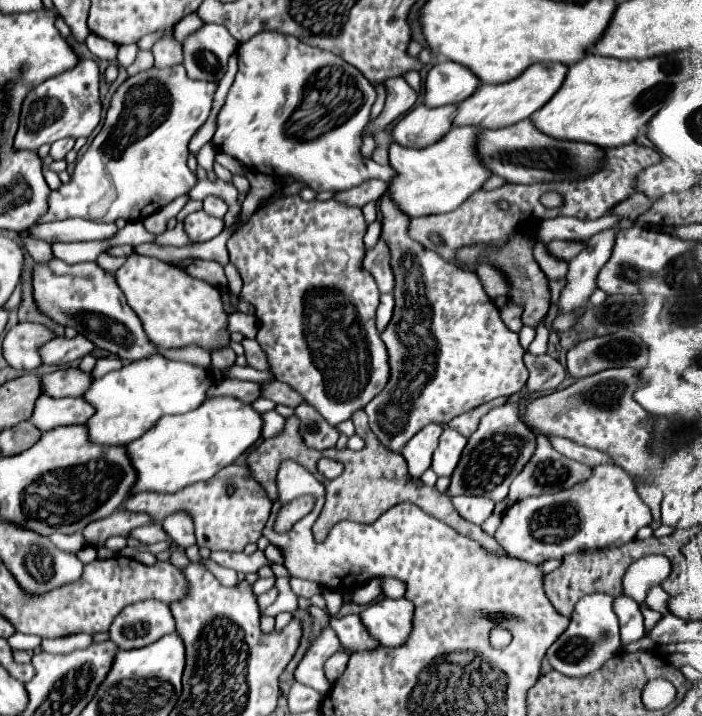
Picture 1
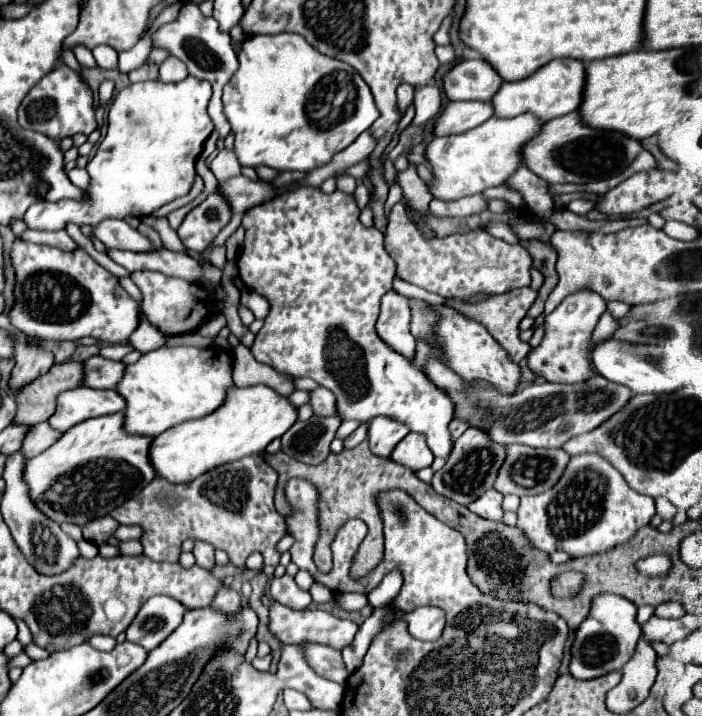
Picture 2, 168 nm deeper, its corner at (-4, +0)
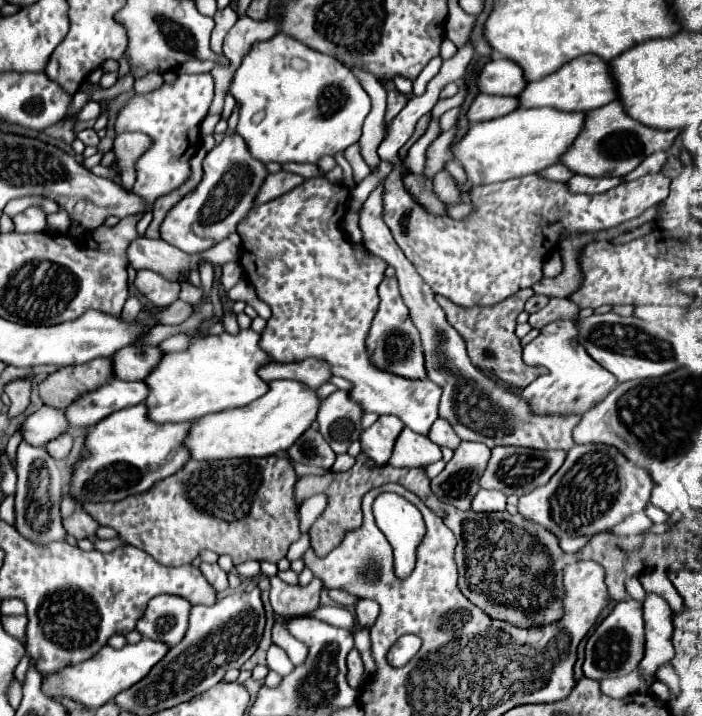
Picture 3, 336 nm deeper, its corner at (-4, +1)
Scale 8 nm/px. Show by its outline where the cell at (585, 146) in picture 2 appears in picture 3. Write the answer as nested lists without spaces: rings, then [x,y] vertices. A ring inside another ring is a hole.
[[[613,101],[613,103],[607,103],[605,107],[585,113],[581,135],[573,141],[573,147],[569,147],[565,155],[561,155],[561,163],[577,175],[621,177],[633,171],[647,155],[669,149],[675,137],[677,137],[677,131],[657,131],[629,119],[621,103]]]

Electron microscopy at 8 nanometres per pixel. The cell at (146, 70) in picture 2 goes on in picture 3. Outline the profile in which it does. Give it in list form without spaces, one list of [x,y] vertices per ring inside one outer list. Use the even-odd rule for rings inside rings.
[[[147,73],[145,77],[139,77],[135,81],[135,93],[147,93],[157,89],[163,83],[163,75],[161,73]]]

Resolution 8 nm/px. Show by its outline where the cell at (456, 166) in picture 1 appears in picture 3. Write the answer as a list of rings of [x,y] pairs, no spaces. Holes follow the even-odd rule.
[[[551,107],[515,109],[493,121],[473,123],[467,135],[455,143],[453,155],[463,165],[471,187],[539,173],[541,169],[555,165],[559,155],[567,151],[583,127],[583,117],[585,113],[565,113]]]

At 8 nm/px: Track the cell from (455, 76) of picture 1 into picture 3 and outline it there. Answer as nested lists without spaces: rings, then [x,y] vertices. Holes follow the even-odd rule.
[[[491,59],[477,77],[479,93],[487,95],[519,95],[525,87],[523,71],[509,59]]]

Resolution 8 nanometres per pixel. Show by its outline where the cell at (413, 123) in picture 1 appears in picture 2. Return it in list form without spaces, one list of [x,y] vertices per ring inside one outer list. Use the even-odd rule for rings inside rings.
[[[449,102],[435,124],[435,136],[467,132],[495,116],[491,102]]]

